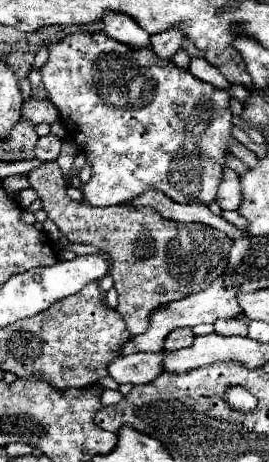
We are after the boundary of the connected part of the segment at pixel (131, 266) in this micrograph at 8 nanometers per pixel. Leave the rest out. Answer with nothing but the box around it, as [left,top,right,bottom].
[29,161,233,335]

